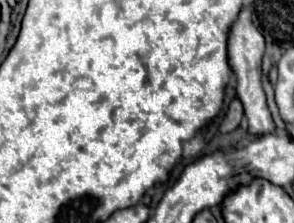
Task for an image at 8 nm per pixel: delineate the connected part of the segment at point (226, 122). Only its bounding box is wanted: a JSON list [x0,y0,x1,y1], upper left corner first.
[220,99,244,133]

